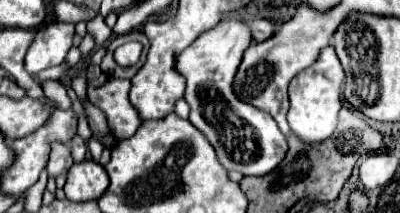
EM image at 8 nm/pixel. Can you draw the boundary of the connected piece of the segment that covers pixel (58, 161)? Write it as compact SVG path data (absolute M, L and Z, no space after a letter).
M56 141L56 145L52 145L52 153L48 159L48 175L56 177L58 173L66 173L72 163L74 159L70 153L70 145L60 145L60 141Z

